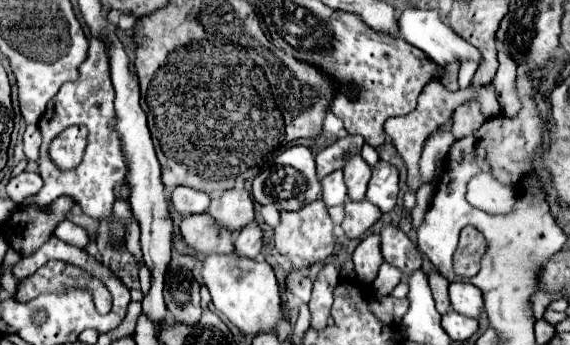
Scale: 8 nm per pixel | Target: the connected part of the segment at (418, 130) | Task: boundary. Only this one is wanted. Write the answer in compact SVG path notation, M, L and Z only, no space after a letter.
M431 81L429 85L425 85L421 97L419 97L419 103L417 103L417 109L405 117L393 117L393 119L387 119L385 121L385 133L391 137L391 143L393 147L397 149L399 157L405 161L407 165L407 185L413 193L419 191L421 185L425 185L427 181L421 177L421 171L419 171L419 159L421 159L421 151L423 151L423 141L435 131L439 129L441 125L447 123L447 119L453 115L453 111L463 105L465 101L469 99L477 99L481 103L481 113L485 117L497 117L499 113L499 105L497 105L497 95L495 95L495 89L491 85L487 87L469 87L469 89L459 89L459 91L449 91L445 89L443 83L435 83Z

